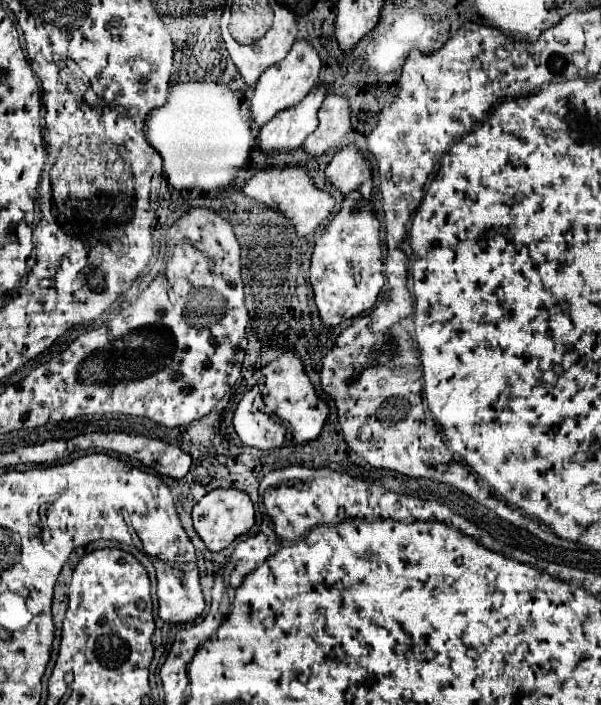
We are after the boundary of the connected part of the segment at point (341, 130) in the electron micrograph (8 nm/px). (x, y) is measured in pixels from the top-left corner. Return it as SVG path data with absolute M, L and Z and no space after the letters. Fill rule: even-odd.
M327 96L319 108L319 126L307 136L303 148L309 156L319 158L331 146L339 146L349 128L349 102L343 96Z

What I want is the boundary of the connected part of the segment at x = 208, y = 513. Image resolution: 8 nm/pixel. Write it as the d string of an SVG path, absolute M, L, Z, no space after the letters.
M237 488L211 490L193 506L193 526L211 552L225 550L235 538L249 532L253 528L253 524L255 524L253 502L249 500L249 496L243 490L237 490Z

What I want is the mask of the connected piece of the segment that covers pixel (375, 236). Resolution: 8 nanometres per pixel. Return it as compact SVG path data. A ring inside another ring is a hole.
M357 192L343 200L343 208L329 222L323 236L317 238L311 256L311 288L315 294L315 306L319 318L325 326L337 326L343 320L357 318L367 312L383 288L385 276L381 274L381 240L379 240L379 220L373 216L369 204L359 204L353 214L353 206L361 196Z

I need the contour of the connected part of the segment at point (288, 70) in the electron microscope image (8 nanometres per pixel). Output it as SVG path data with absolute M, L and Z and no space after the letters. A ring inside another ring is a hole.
M297 40L293 44L289 56L285 56L285 60L273 64L273 68L267 68L261 74L261 78L255 86L255 94L251 98L251 106L249 106L251 120L261 128L269 120L273 120L281 110L287 110L287 108L293 108L295 104L299 104L317 84L315 80L319 78L319 68L321 68L321 60L319 60L315 48L305 40Z

